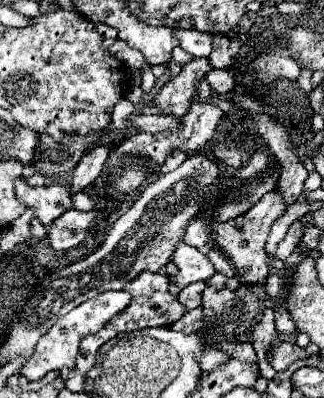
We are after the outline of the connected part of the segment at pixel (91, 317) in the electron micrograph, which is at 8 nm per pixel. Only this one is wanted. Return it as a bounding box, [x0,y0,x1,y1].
[21,291,131,381]

